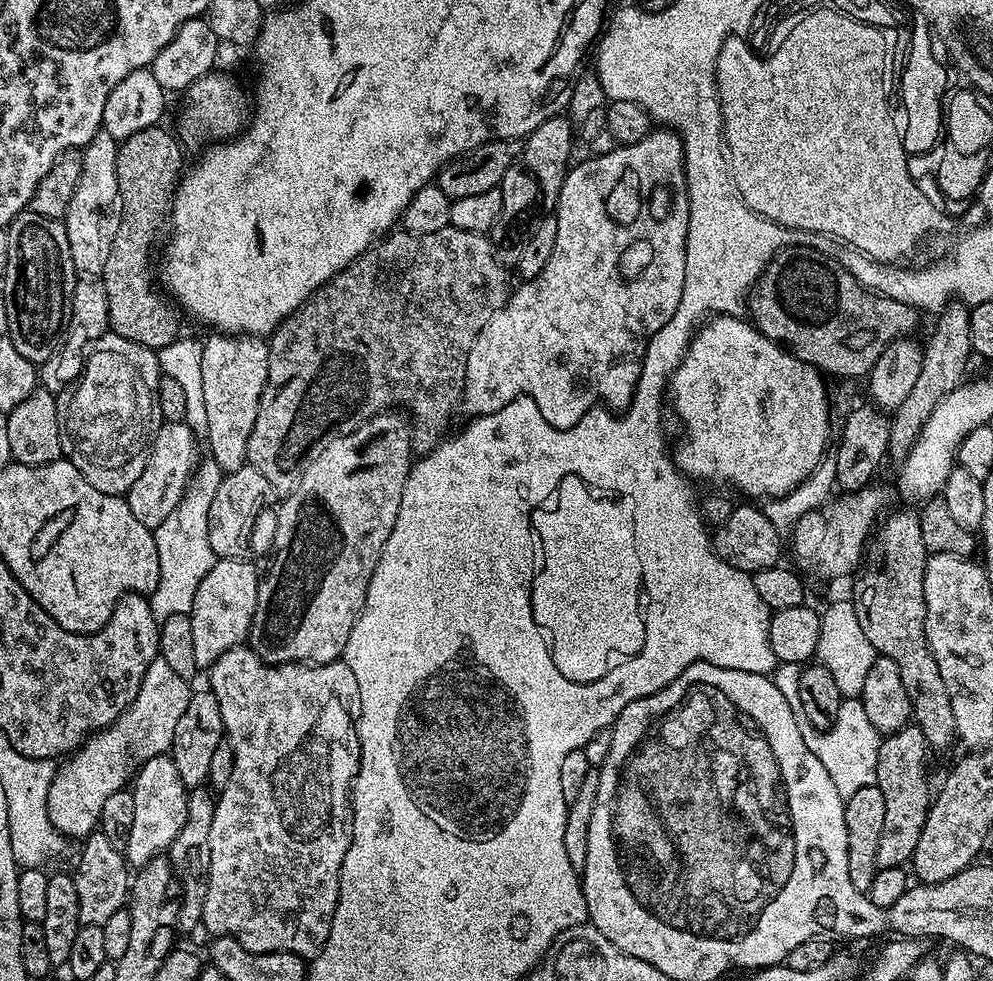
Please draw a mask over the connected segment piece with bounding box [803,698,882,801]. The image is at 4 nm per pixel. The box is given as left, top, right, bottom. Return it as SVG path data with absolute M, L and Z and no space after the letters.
M859 698L841 699L838 714L829 728L817 730L808 726L803 729L803 733L806 746L818 758L818 762L826 766L826 774L830 774L830 779L844 801L857 790L875 784L882 736L872 725L870 718L866 718L866 710Z

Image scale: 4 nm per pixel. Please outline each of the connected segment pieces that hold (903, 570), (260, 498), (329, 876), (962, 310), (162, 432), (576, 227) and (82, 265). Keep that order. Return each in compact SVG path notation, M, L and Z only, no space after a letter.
M912 506L904 507L908 508L900 508L889 516L887 513L879 521L867 545L866 559L855 577L854 603L858 625L867 641L879 655L898 666L902 686L910 694L912 720L922 730L929 747L936 750L954 744L956 723L946 682L942 682L942 673L926 638L924 579L930 553L926 542L922 542L919 511Z
M245 466L227 473L221 479L218 490L214 493L214 502L210 502L208 515L208 533L210 550L222 560L238 560L249 555L248 547L252 544L252 531L256 528L256 519L264 512L264 507L274 499L270 482L262 470Z
M251 647L231 648L214 662L210 669L212 675L211 692L218 698L218 706L222 710L222 722L227 739L234 742L232 757L234 758L234 774L230 774L230 782L219 789L214 823L210 825L210 866L206 902L203 903L202 924L208 928L213 937L232 936L244 948L254 953L286 952L311 958L317 956L330 938L330 930L334 922L334 910L340 897L340 871L346 858L346 850L352 841L350 831L350 797L352 782L360 768L360 733L354 710L359 709L358 678L345 664L343 659L329 664L268 664Z
M953 302L937 315L934 330L928 336L928 344L923 345L924 357L922 370L910 389L910 395L904 399L890 416L890 442L888 456L903 458L914 446L922 426L926 426L926 418L934 414L934 406L942 402L950 390L954 390L965 379L964 371L968 368L968 359L973 359L972 343L970 342L970 310L967 305Z
M183 422L179 424L161 423L152 443L146 470L142 470L142 474L134 482L134 486L130 486L130 490L126 494L130 510L134 510L134 518L138 518L138 522L142 522L142 526L155 530L162 522L166 522L170 510L174 510L174 506L178 506L178 502L184 499L184 492L188 489L188 483L192 481L192 473L198 464L196 443L198 443L198 437L187 424Z
M653 130L646 138L633 144L622 144L610 154L592 156L580 165L569 167L560 187L560 199L554 209L558 222L558 238L554 238L554 254L550 254L550 262L542 266L542 274L532 280L523 281L520 289L509 295L508 301L482 326L478 338L474 338L474 346L470 346L470 354L466 358L466 378L464 379L463 411L475 418L494 414L502 410L511 400L519 396L528 396L542 410L542 418L555 428L569 428L581 420L586 413L597 405L604 405L610 410L623 410L632 402L636 392L636 383L642 374L644 355L648 349L648 341L670 318L674 318L674 310L678 310L678 302L682 302L682 286L686 282L686 230L688 229L688 191L686 190L686 174L684 173L684 147L680 137L671 130Z
M101 130L82 151L82 178L78 178L78 190L74 190L74 198L70 198L62 223L77 273L84 278L96 278L103 273L122 218L118 194L118 142Z

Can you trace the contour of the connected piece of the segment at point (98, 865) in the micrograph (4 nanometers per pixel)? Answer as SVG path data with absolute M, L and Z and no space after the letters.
M99 830L84 837L79 845L80 857L74 869L74 886L78 886L78 918L81 924L103 926L130 900L130 865L121 849L115 848Z

